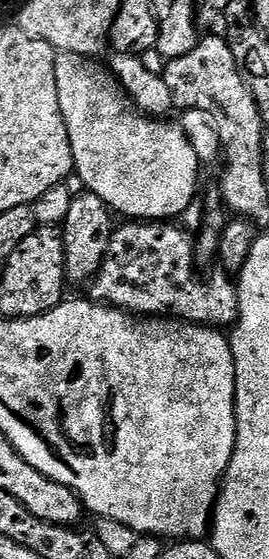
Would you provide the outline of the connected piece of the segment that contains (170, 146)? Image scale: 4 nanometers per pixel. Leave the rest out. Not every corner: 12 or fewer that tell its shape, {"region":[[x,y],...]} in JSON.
{"region":[[68,52],[55,93],[74,175],[112,213],[167,222],[196,203],[182,127]]}

